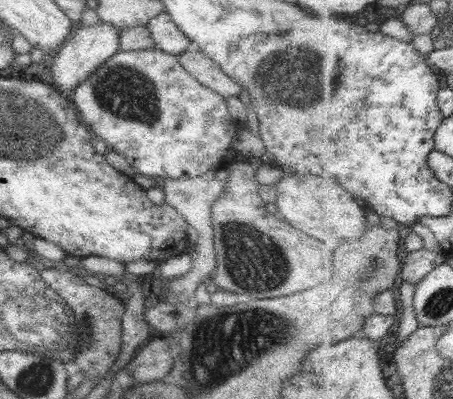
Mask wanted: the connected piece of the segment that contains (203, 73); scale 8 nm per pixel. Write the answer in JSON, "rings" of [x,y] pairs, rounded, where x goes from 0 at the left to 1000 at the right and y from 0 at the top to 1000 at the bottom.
{"rings":[[[400,128],[393,158],[448,216],[483,233],[492,246],[525,238],[532,218],[512,203],[461,143],[437,128]]]}

